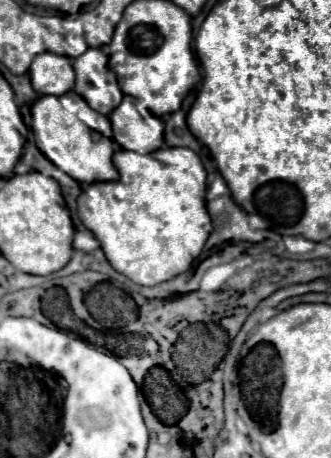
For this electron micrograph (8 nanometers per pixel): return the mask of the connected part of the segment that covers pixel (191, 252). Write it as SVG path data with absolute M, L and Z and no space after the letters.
M164 147L148 155L120 149L112 161L120 179L86 185L78 197L78 215L100 241L110 265L138 285L158 285L190 269L212 231L206 211L206 171L198 155L186 147Z

